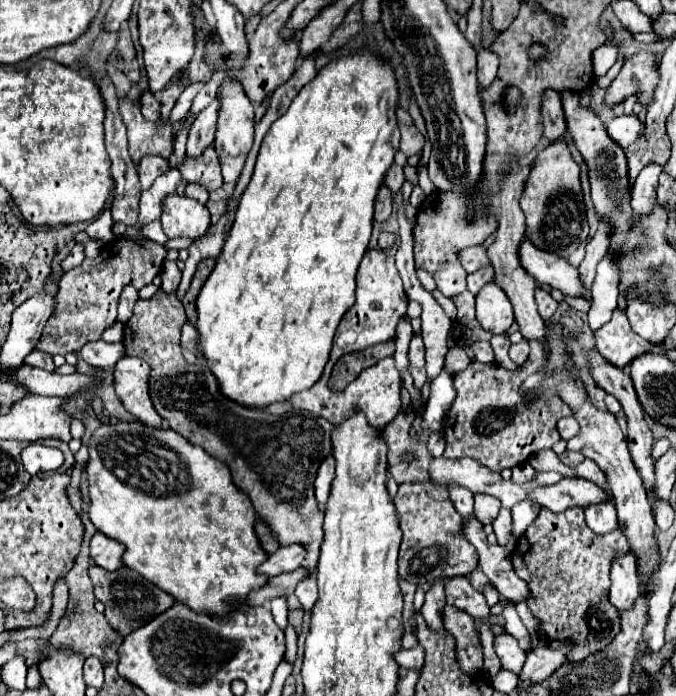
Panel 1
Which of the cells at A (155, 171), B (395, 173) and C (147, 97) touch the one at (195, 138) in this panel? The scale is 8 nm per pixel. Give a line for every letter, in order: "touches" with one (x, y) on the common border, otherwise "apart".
A: apart
B: apart
C: apart

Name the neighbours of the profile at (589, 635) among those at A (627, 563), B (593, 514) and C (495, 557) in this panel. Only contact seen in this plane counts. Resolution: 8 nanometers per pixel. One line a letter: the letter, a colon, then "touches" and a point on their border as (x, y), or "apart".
A: touches (610, 582)
B: touches (591, 528)
C: touches (519, 576)

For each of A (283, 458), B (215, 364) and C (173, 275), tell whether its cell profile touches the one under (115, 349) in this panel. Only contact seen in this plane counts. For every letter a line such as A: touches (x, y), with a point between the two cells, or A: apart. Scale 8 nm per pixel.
A: touches (123, 348)
B: apart
C: apart

